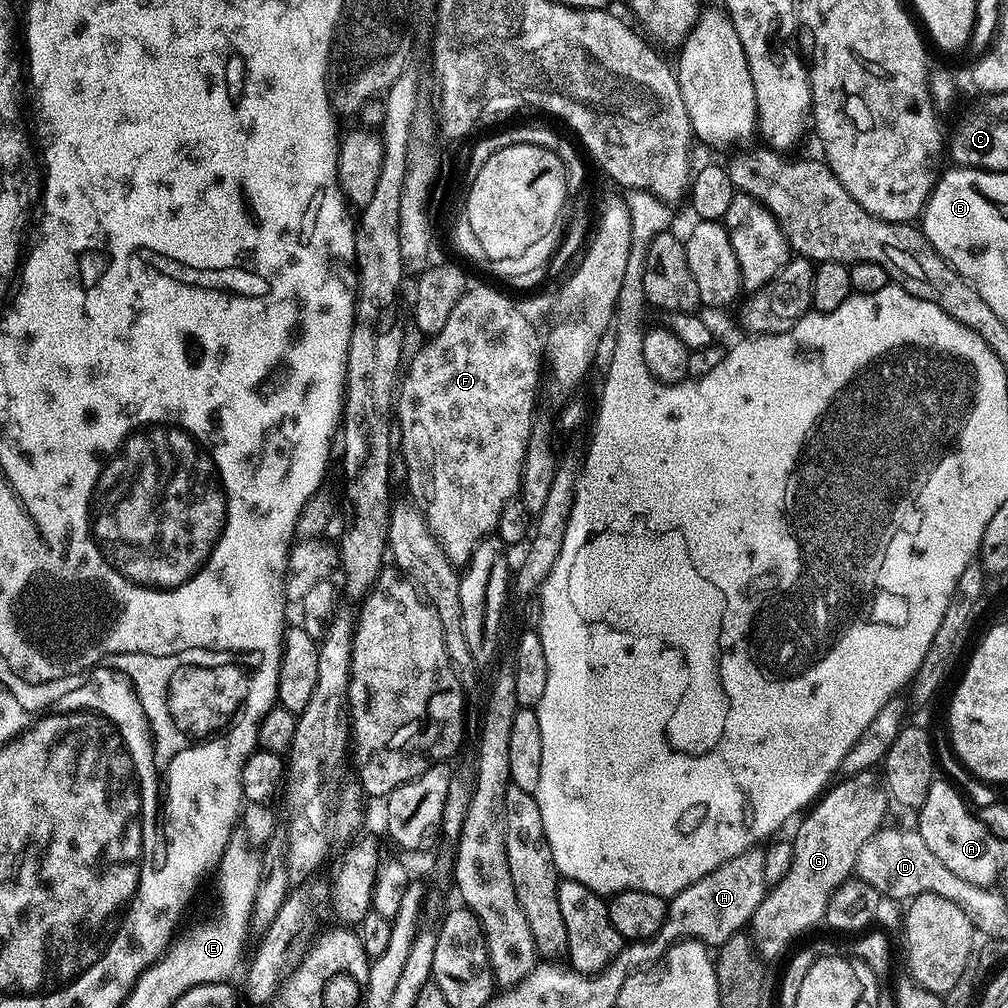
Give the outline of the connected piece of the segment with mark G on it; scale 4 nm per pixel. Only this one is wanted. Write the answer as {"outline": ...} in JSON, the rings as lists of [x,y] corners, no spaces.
{"outline":[[[875,771],[861,772],[841,781],[841,784],[833,783],[811,805],[810,811],[803,817],[805,820],[796,828],[796,836],[792,840],[794,858],[790,862],[790,870],[786,870],[786,878],[771,885],[758,910],[754,910],[750,935],[761,957],[778,955],[795,936],[823,921],[830,894],[843,880],[853,875],[858,850],[862,850],[862,846],[866,846],[868,839],[885,823],[884,815],[888,812],[890,797]]]}

